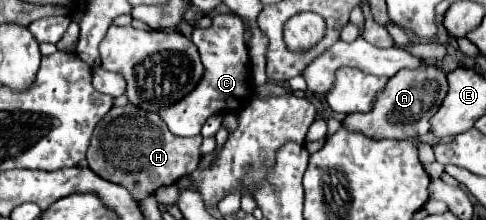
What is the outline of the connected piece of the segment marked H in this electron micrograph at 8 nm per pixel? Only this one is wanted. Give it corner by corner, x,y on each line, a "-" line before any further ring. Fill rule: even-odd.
134,104
114,106
94,128
86,160
100,178
124,186
134,200
142,202
158,188
176,184
178,178
194,172
200,162
202,136
174,136
156,112
144,112

